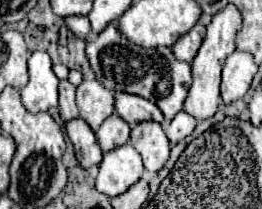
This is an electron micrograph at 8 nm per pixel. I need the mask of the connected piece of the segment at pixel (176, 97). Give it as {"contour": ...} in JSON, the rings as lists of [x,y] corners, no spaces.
{"contour":[[[116,22],[108,24],[98,36],[90,38],[86,44],[86,58],[98,82],[112,92],[136,94],[146,100],[152,100],[164,114],[166,120],[172,120],[184,104],[184,98],[192,84],[192,66],[174,58],[170,48],[142,48],[132,44],[118,28]]]}

